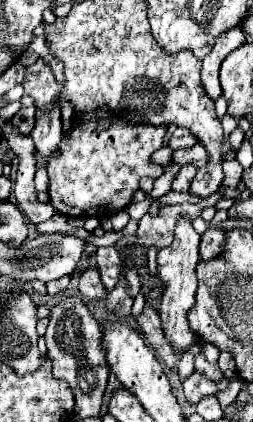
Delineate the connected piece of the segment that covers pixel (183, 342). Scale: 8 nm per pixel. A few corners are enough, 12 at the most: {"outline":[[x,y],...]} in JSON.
{"outline":[[182,218],[156,256],[166,284],[158,308],[174,352],[196,344],[196,300],[200,236]]}

